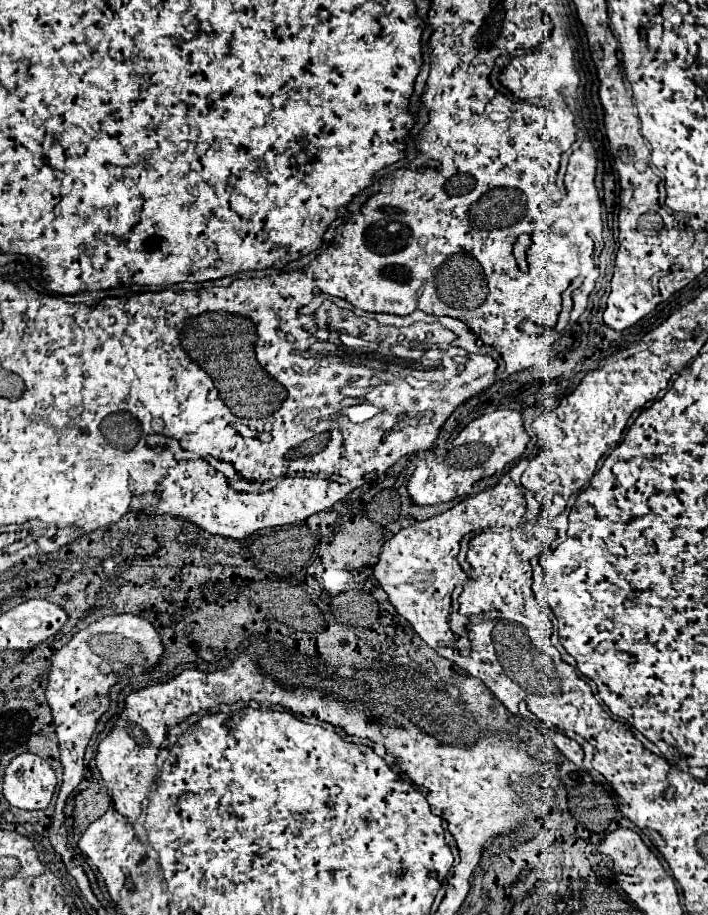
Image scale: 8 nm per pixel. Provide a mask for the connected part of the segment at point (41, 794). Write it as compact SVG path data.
M21 753L5 769L3 797L19 809L45 809L51 803L55 785L55 773L45 759Z

